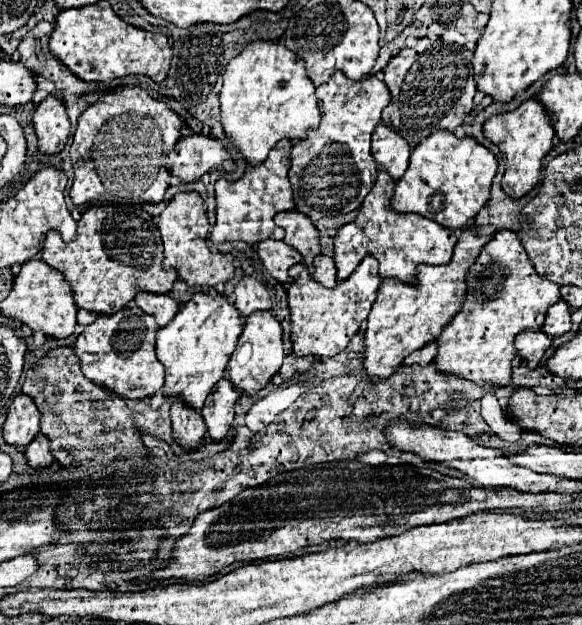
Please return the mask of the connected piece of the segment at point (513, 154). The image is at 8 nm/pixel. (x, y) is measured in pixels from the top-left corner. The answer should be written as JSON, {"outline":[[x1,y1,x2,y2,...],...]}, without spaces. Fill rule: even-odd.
{"outline":[[526,100,520,108,508,114,492,116,484,124,484,136,500,148,506,160,506,172,502,178,502,188,510,198,522,198,540,180,540,168,542,168,542,158,552,150,552,138,554,138,554,128,550,124,550,118,546,110,540,106,538,100]]}

